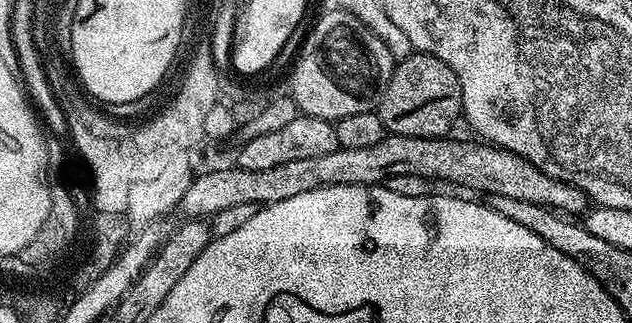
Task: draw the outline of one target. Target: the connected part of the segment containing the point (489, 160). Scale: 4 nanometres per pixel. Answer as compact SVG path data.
M386 133L385 138L367 148L343 147L335 152L327 152L327 156L291 160L288 164L279 164L279 168L266 168L264 172L251 172L230 164L222 170L196 175L184 193L179 210L188 219L211 218L239 204L269 206L272 202L291 200L291 196L299 196L299 192L311 192L315 188L375 186L400 174L432 178L438 183L458 182L469 190L482 190L485 196L511 196L512 199L549 207L565 216L581 216L590 209L591 200L575 184L547 176L547 172L531 164L531 160L501 146L472 141L456 142L453 136L420 138Z

